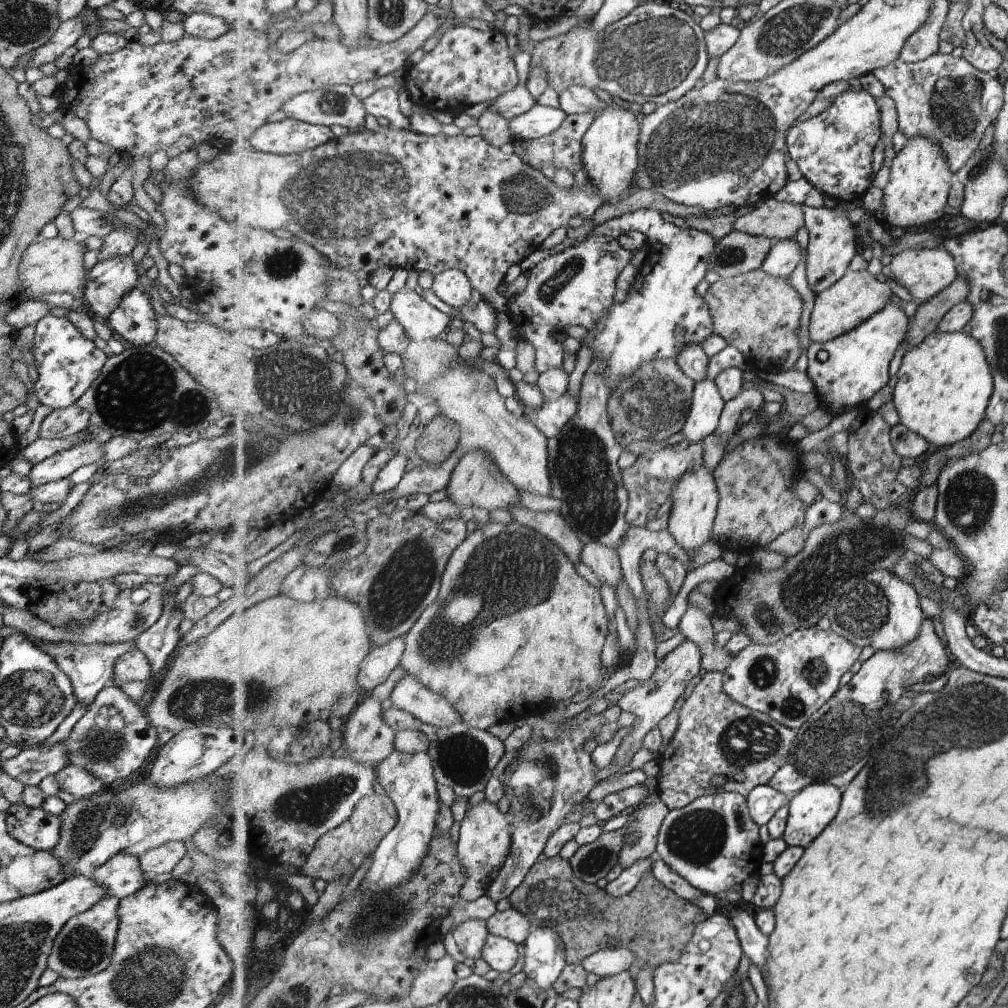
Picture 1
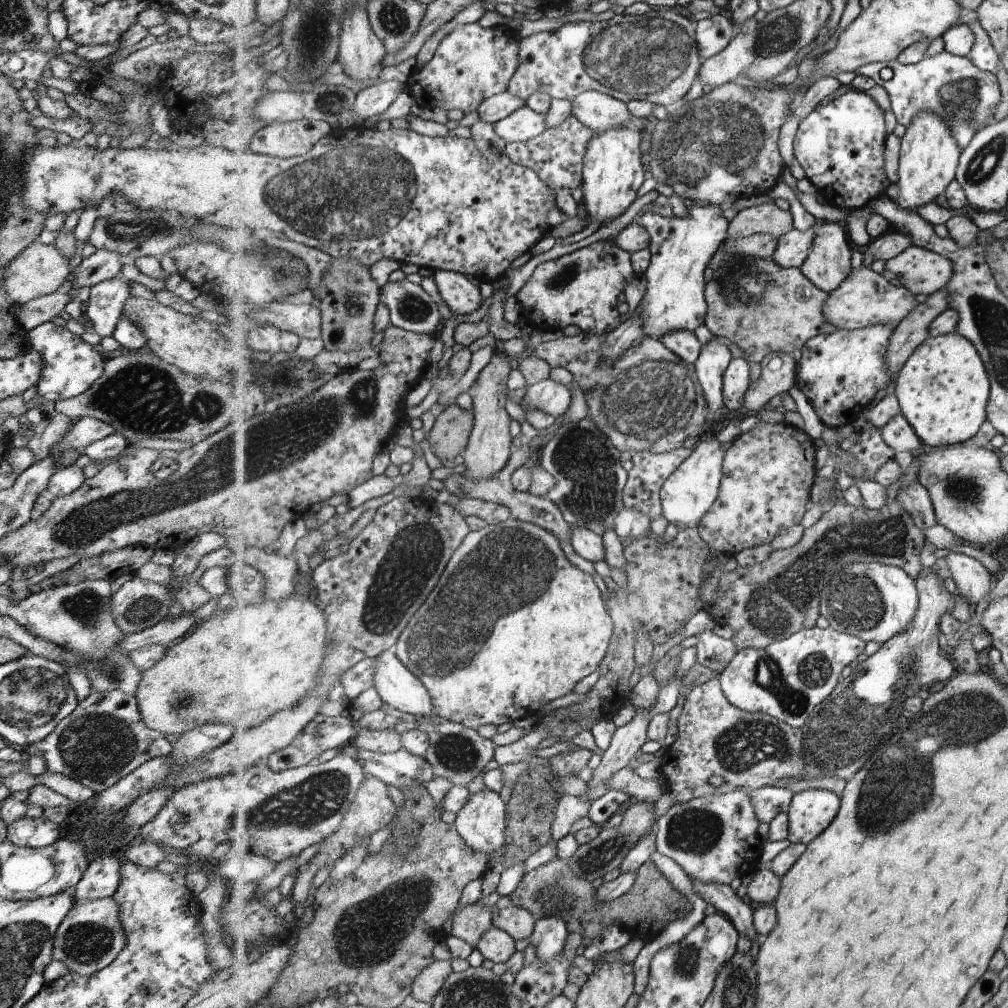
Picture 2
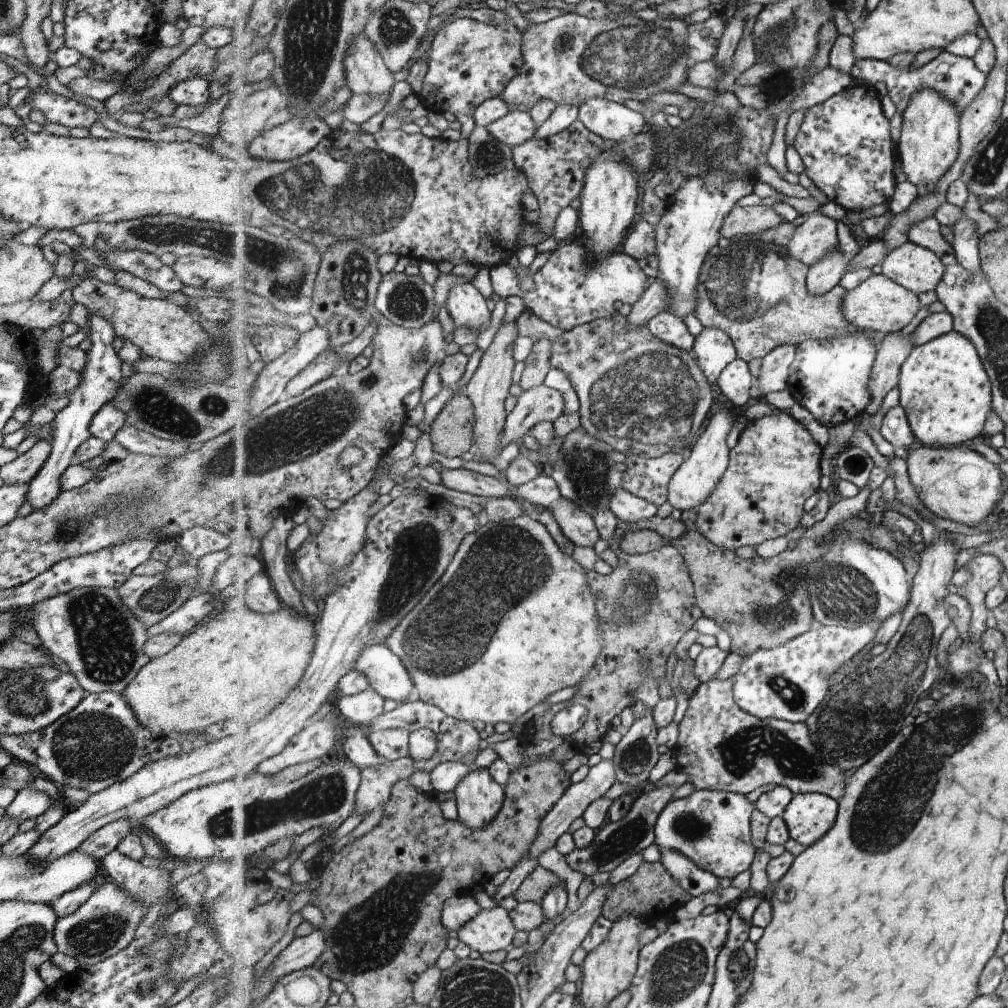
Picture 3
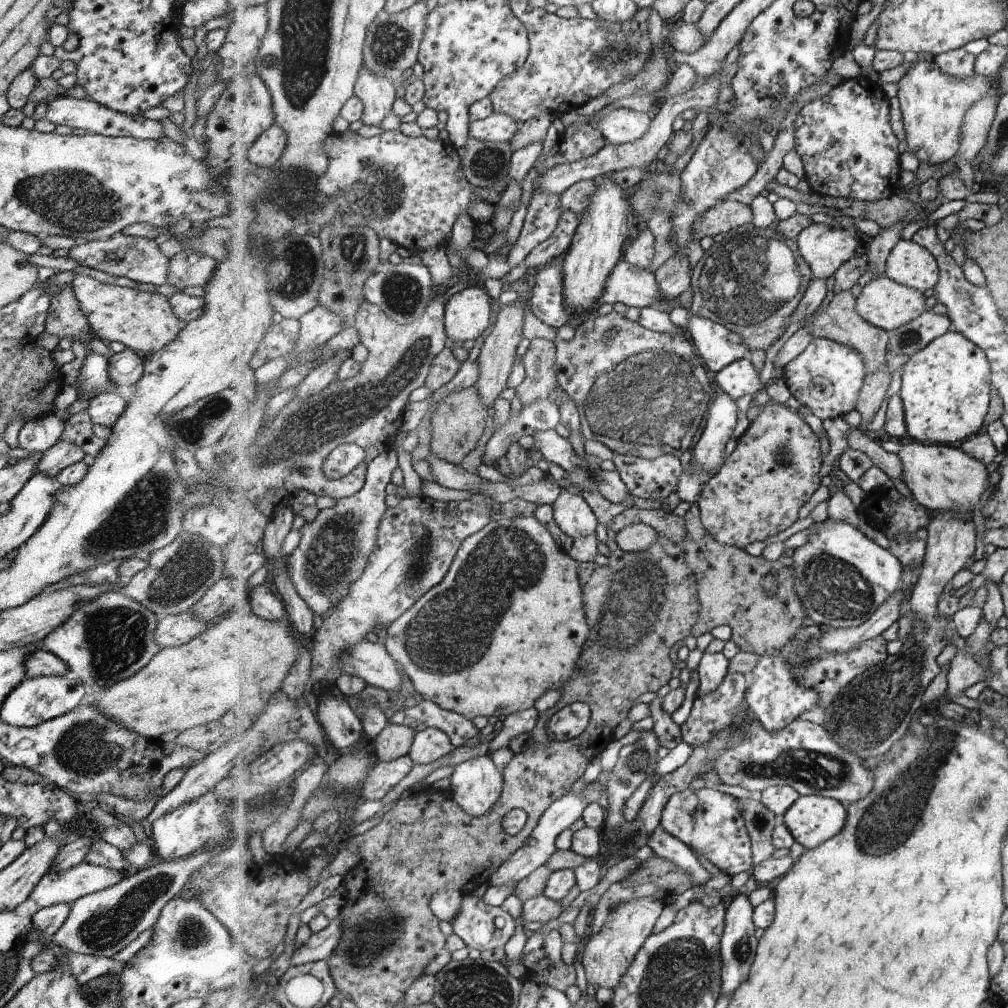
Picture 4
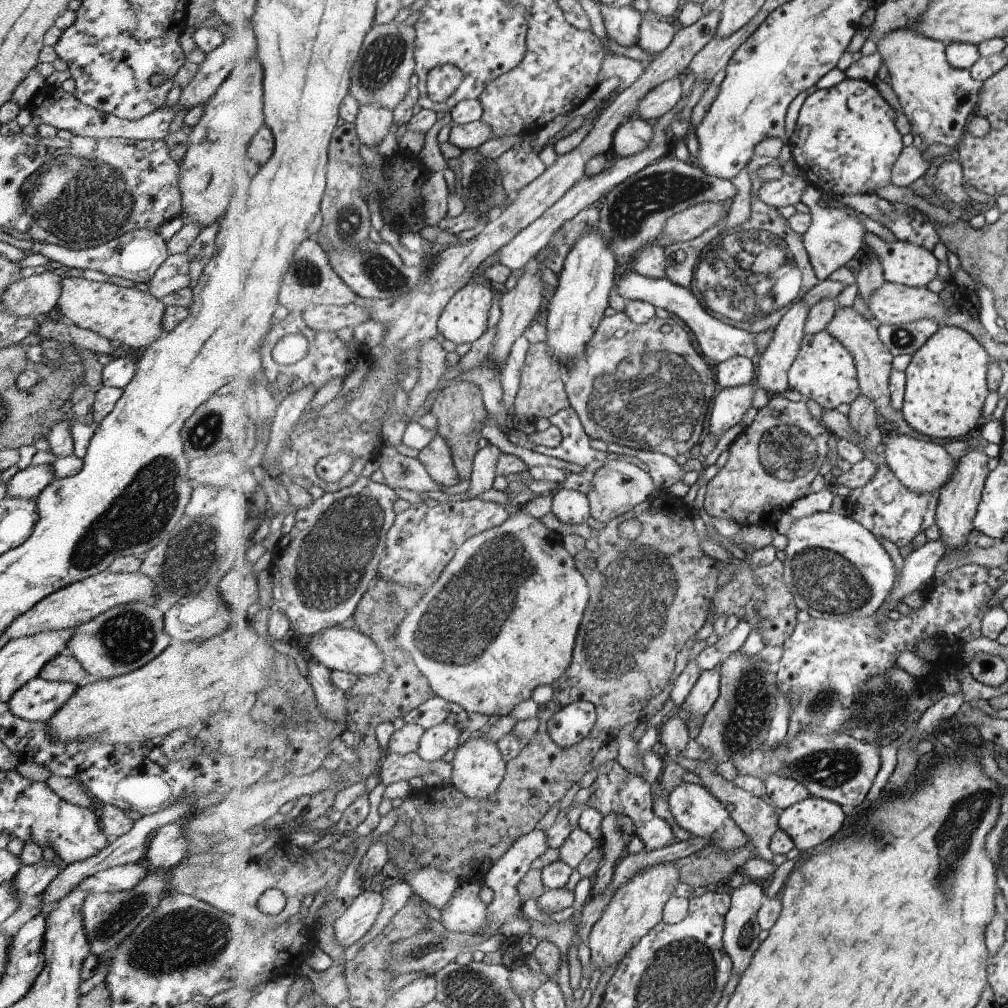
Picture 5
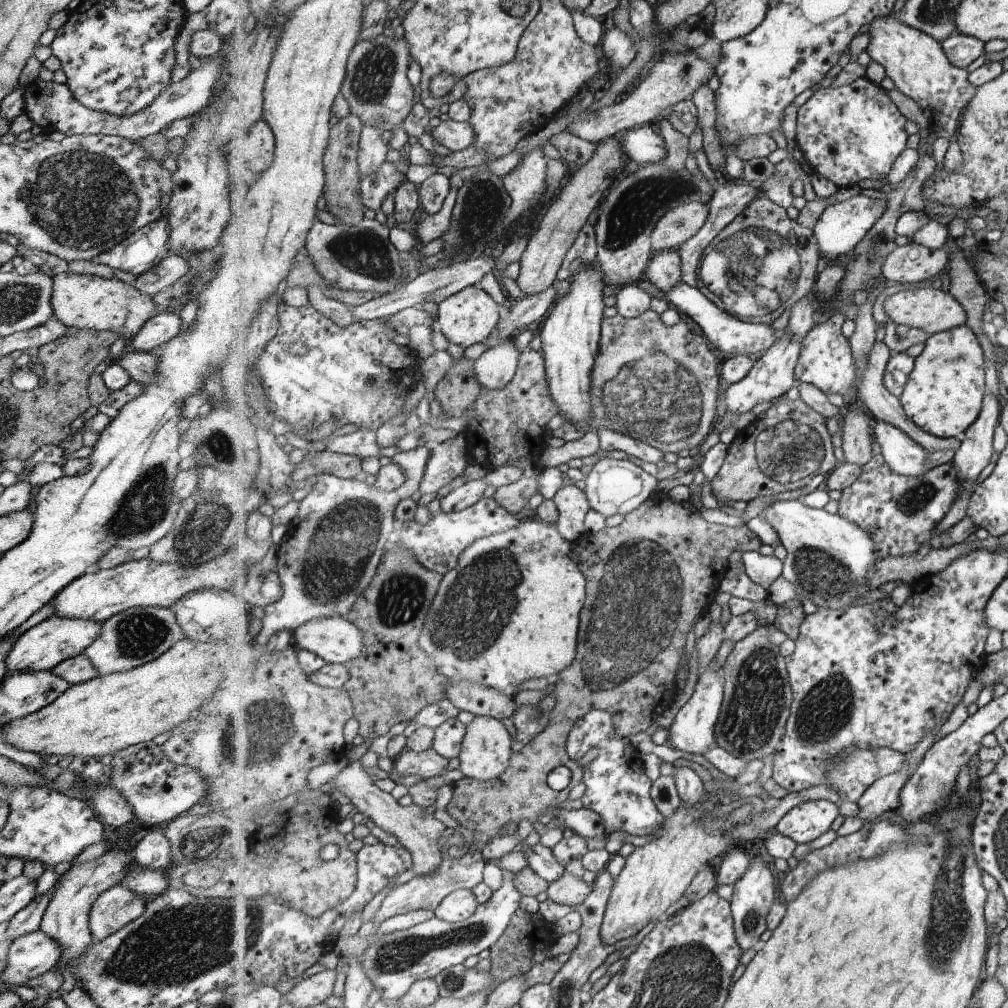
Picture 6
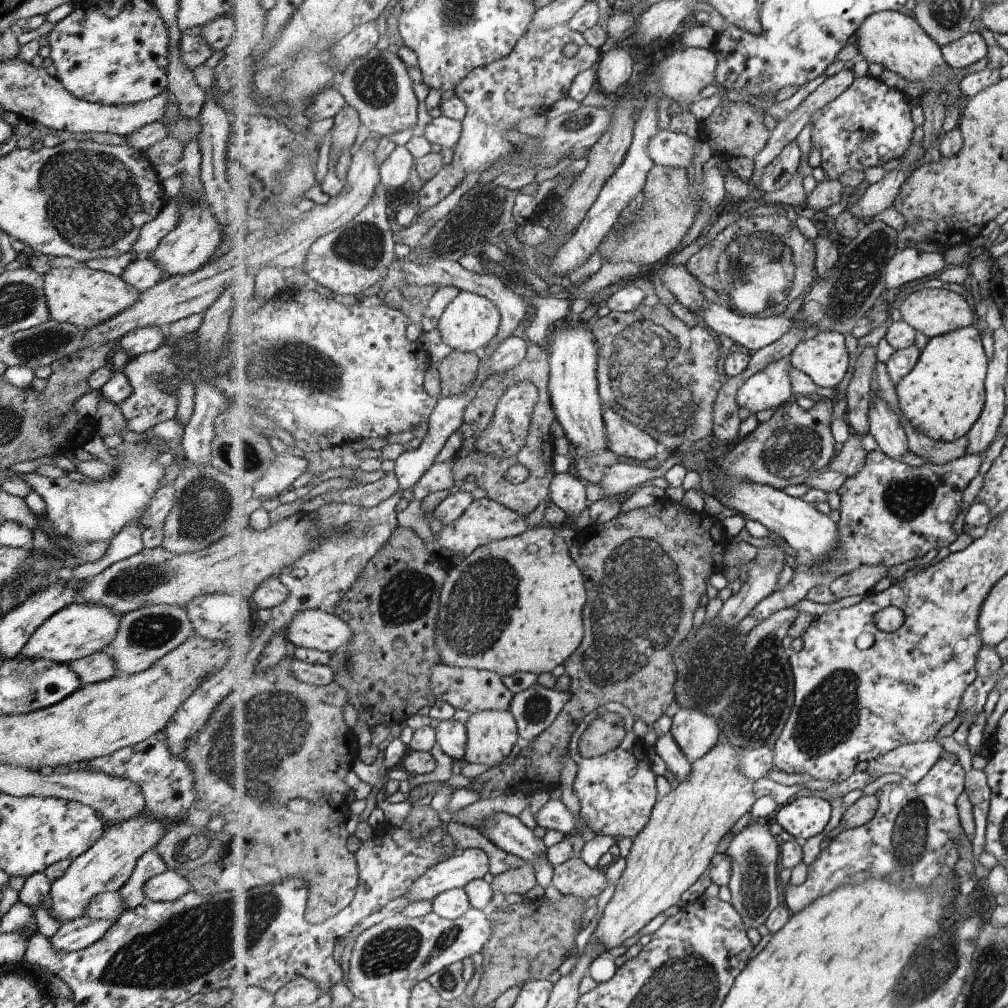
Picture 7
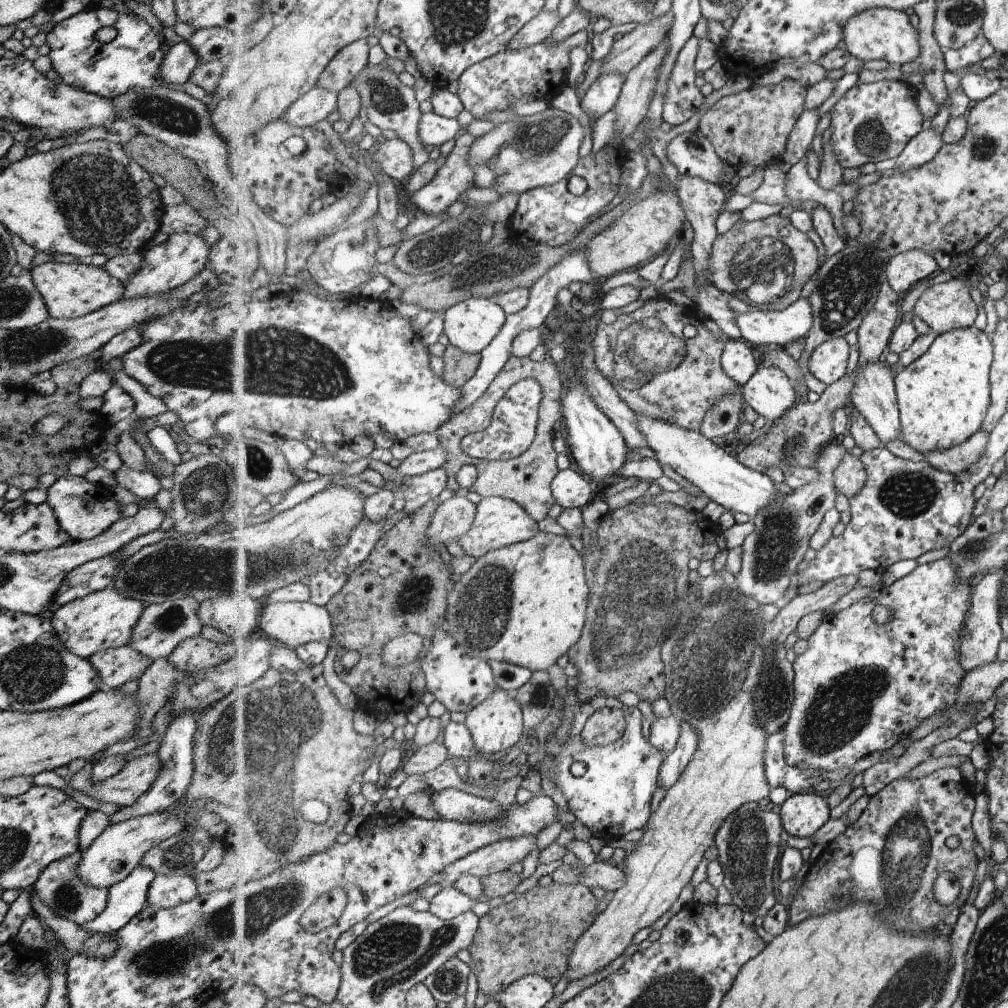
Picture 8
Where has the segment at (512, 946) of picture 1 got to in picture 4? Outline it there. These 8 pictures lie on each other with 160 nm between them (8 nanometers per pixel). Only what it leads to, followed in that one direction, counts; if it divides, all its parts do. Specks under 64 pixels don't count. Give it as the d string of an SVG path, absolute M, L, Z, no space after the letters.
M466 895L459 914L451 922L453 932L473 950L505 948L516 933L513 916L503 906L485 904L483 898Z

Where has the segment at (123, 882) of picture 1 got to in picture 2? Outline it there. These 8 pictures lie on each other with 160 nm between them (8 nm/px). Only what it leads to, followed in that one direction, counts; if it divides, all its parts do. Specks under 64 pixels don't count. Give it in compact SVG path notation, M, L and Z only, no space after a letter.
M104 855L93 858L73 888L72 897L75 902L111 897L119 882L120 860Z

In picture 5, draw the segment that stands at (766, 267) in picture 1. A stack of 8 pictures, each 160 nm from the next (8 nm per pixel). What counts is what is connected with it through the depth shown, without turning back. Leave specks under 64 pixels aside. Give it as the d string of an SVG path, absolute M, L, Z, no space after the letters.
M808 184L807 188L803 190L801 203L808 206L812 223L803 236L805 248L820 282L827 280L841 266L849 264L861 252L861 248L864 249L863 242L865 242L867 228L863 224L863 213L848 206L840 208L821 206L817 203L819 200L821 200L821 191Z

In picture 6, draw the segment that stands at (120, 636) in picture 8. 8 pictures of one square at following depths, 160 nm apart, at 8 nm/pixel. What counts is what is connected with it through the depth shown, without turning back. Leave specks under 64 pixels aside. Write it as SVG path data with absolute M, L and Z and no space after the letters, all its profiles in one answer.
M53 615L40 624L29 628L13 644L5 658L7 673L11 671L51 671L57 664L81 655L99 636L100 621L71 619Z

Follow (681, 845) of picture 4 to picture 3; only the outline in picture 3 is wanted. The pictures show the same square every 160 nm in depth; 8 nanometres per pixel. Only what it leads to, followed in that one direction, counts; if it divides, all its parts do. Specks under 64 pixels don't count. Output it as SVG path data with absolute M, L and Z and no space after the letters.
M660 848L660 850L661 861L666 869L692 896L721 888L718 876L697 866L686 854L673 849Z

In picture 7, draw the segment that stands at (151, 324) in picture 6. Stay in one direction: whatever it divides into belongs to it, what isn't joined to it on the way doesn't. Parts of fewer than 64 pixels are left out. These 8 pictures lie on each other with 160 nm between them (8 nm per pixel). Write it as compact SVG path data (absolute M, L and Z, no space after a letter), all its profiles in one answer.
M137 327L118 339L117 346L125 351L129 358L148 353L164 342L165 331L165 327Z

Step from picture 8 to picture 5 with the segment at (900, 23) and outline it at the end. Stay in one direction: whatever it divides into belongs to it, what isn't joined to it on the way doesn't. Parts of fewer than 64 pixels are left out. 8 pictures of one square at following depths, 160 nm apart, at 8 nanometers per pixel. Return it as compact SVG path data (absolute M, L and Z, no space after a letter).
M911 27L897 29L889 33L877 46L877 51L883 57L884 64L890 72L890 84L898 96L902 111L911 124L911 134L919 136L928 145L944 144L945 146L960 146L966 133L971 114L978 108L979 95L984 82L977 80L970 69L955 68L946 55L946 44L935 41L928 36L919 34Z

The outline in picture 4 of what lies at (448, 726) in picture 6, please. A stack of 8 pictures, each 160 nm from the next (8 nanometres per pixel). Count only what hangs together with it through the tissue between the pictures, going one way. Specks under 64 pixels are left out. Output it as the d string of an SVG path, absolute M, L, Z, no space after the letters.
M426 727L418 731L408 754L414 764L431 764L454 749L451 737L440 728Z

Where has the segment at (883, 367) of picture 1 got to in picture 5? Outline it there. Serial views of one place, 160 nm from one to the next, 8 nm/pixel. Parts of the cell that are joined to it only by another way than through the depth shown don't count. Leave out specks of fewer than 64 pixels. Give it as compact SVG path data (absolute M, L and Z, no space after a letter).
M829 329L806 335L799 356L790 370L790 386L805 399L811 398L825 409L839 408L843 402L851 404L859 396L858 366L854 355Z

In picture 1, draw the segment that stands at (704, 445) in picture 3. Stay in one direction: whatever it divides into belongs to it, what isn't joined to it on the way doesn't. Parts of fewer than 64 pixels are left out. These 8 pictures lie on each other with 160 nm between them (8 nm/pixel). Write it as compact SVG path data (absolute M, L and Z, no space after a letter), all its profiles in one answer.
M703 465L698 469L690 470L689 473L678 480L678 484L675 484L672 498L668 529L680 546L686 551L690 551L711 540L720 501L720 492L714 471L709 472Z

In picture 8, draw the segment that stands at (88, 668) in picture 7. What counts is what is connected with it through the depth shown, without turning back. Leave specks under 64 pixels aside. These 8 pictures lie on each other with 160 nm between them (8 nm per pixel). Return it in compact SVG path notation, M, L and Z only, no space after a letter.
M128 644L93 653L88 661L96 668L100 681L109 688L119 689L125 682L138 679L147 670L151 659L137 653Z

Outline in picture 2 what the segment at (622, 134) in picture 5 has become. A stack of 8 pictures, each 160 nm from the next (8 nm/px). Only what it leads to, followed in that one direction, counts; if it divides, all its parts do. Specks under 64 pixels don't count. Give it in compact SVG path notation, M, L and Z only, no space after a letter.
M585 91L572 101L572 114L575 115L583 124L586 124L596 134L621 127L632 127L631 114L634 113L627 108L627 103L603 94L599 91Z

